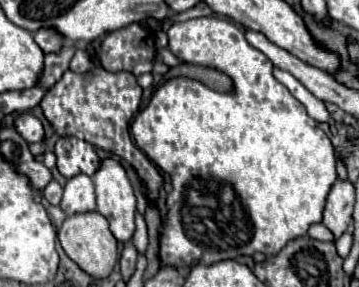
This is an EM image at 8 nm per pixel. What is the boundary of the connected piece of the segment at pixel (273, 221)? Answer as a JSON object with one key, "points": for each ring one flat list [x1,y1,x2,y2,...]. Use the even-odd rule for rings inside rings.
{"points":[[199,17,199,19,189,19,185,23,173,23,167,31,169,37,169,51,179,57,185,59,187,63,197,65,215,65,219,71,227,73,233,81,235,91,229,93,217,93,209,87,205,87,199,81,191,81,187,77,173,77,169,81,165,81,161,87,157,87,157,91,153,93,149,105,139,111,131,129,133,129,133,137,135,144,159,169,163,169,165,173,171,175,171,185,173,191,167,195,167,217,165,217,165,225,161,227,161,237,159,237,159,259,163,265,171,265,171,267,191,267,195,263,203,263,203,265,213,265,225,259,235,259,237,255,253,255,255,251,261,251,265,255,275,255,279,253,287,241,303,237,307,233,307,229,313,223,319,223,323,219,323,207,325,207,325,197,331,189,331,185,337,179,335,173,335,151,331,145,331,139,325,135,325,131,317,125,317,121,313,121,305,107,287,91,285,85,281,85,275,77,273,77,273,65,271,61,267,61,267,57,263,57,263,53,255,47,251,47,243,35,243,29,239,25,235,25,229,19,221,19,221,17]]}

